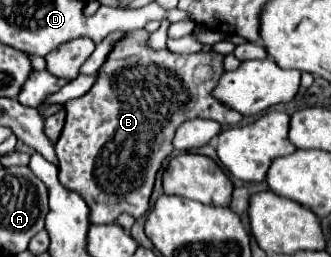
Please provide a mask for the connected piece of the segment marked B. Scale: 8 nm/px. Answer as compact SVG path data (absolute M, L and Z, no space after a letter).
M135 30L135 32L129 32L125 40L121 40L113 52L109 54L107 62L101 66L101 74L97 78L97 82L93 84L93 88L77 98L77 100L71 100L69 104L65 104L65 112L67 112L67 122L65 122L65 128L63 128L63 134L59 138L59 142L55 144L55 150L57 150L57 160L59 160L59 180L65 188L71 188L75 192L79 192L85 202L89 204L91 208L91 224L111 224L117 220L119 214L127 212L131 214L133 218L139 218L143 216L147 210L149 210L149 198L151 198L151 192L153 192L153 182L155 182L155 176L157 176L157 170L161 168L163 160L173 152L173 134L175 130L179 128L179 124L183 124L185 120L193 120L193 118L211 118L219 124L237 124L241 122L241 114L239 112L233 112L229 108L225 108L223 104L219 104L213 96L211 96L211 90L217 86L217 80L219 76L223 74L223 56L221 54L215 54L215 52L205 52L205 54L171 54L169 50L161 50L161 52L155 52L151 48L147 48L147 38L149 34L145 30Z

